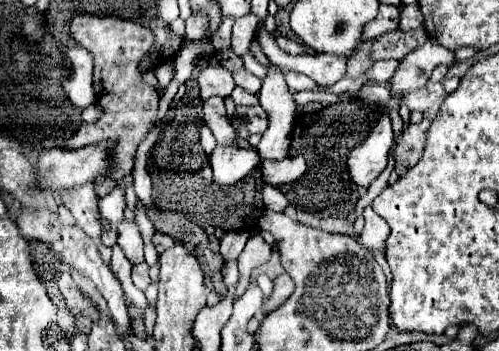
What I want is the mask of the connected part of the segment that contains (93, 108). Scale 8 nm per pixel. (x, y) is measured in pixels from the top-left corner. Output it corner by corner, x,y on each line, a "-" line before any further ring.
94,102
94,104
90,104
90,106
82,112
82,120
84,120
84,122
96,122
96,120
100,120
104,114
106,114
106,110
104,110
98,102

